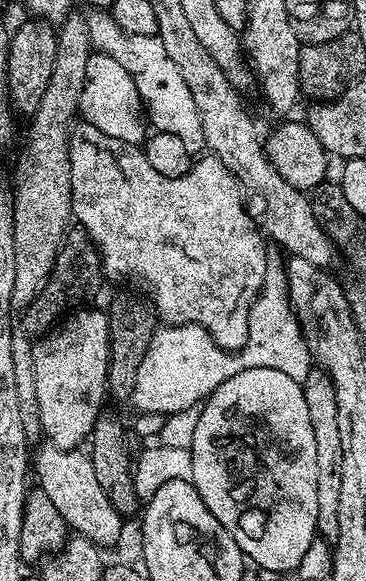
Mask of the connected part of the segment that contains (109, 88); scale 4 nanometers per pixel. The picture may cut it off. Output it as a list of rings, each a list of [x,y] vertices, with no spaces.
[[[92,53],[88,57],[78,114],[86,122],[95,123],[101,133],[122,139],[125,143],[138,144],[149,135],[149,124],[143,110],[143,99],[137,93],[137,85],[133,85],[123,66],[108,55]]]

